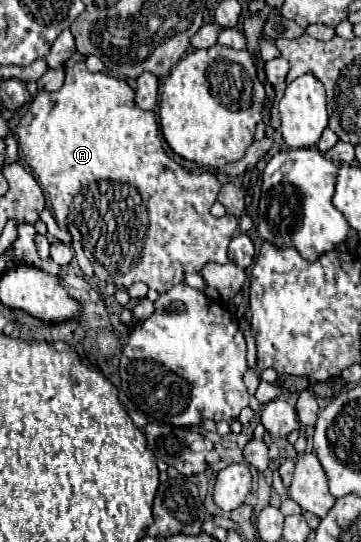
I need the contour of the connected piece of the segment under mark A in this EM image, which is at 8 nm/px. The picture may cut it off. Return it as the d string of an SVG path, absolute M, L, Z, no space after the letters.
M77 61L73 67L69 67L65 71L65 83L59 91L47 93L47 91L39 91L35 95L35 99L31 101L27 113L21 117L17 129L17 139L19 139L19 149L23 151L23 157L27 161L27 165L33 171L33 177L39 181L39 185L43 187L43 191L47 191L49 201L51 201L51 209L55 213L57 223L67 223L77 227L77 231L81 233L81 243L85 245L83 251L87 255L87 259L93 263L95 275L99 281L103 283L113 283L117 287L131 287L137 281L147 283L151 289L155 289L157 293L165 293L169 291L173 285L181 283L185 273L199 273L207 263L215 261L215 263L227 263L227 247L231 241L233 231L237 229L237 219L233 215L223 215L223 217L213 217L209 213L211 205L217 201L217 193L221 189L219 179L213 173L191 173L189 169L185 169L183 165L175 163L163 149L163 141L159 137L159 125L157 125L157 117L153 111L141 111L135 105L135 91L127 85L127 81L105 75L105 73L91 73L85 67L85 61Z

